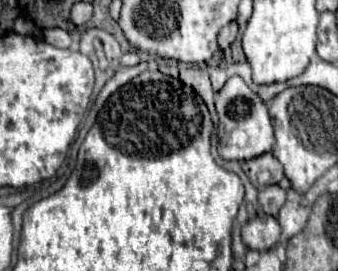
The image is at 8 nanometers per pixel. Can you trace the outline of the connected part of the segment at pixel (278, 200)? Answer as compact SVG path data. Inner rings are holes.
M267 186L259 192L259 204L265 214L277 216L281 206L285 204L285 190L281 190L279 186Z

